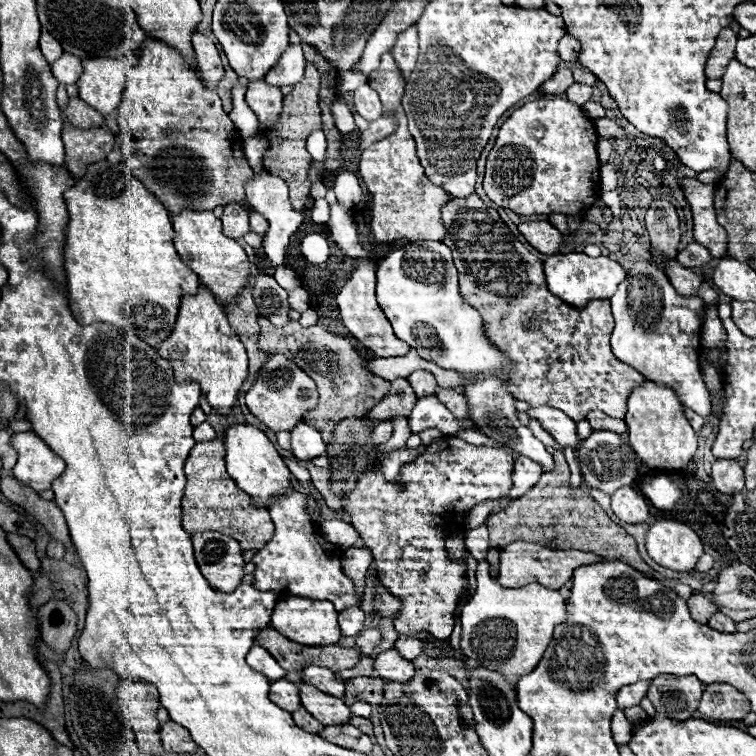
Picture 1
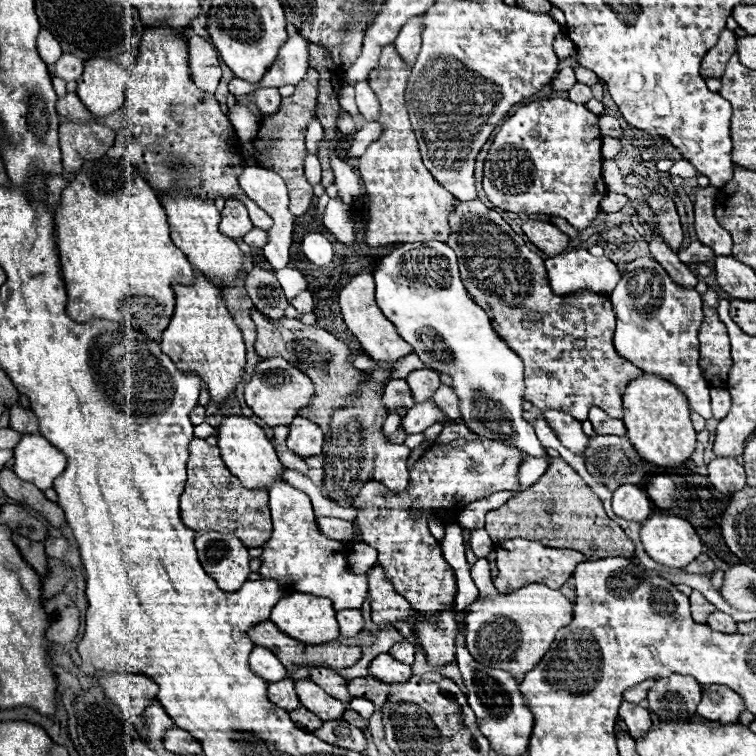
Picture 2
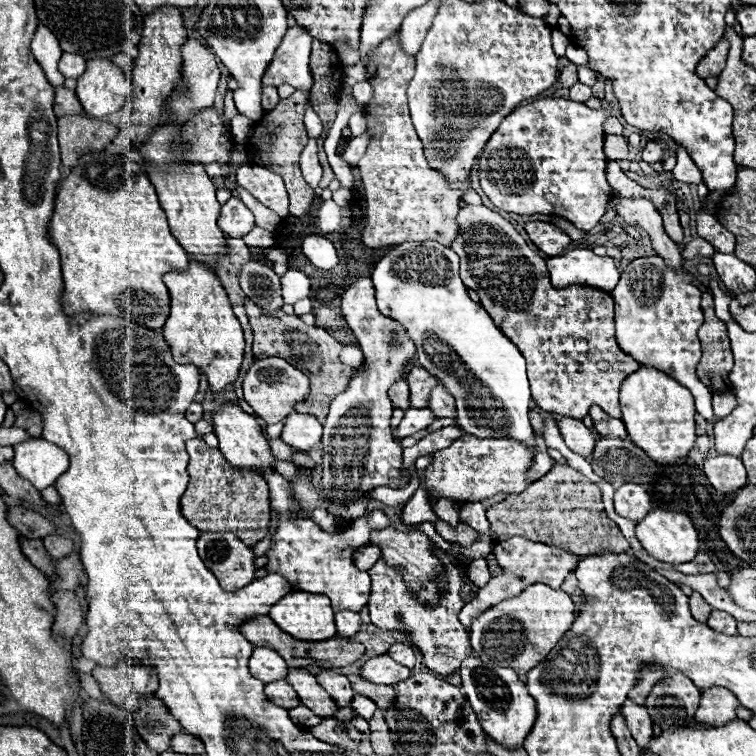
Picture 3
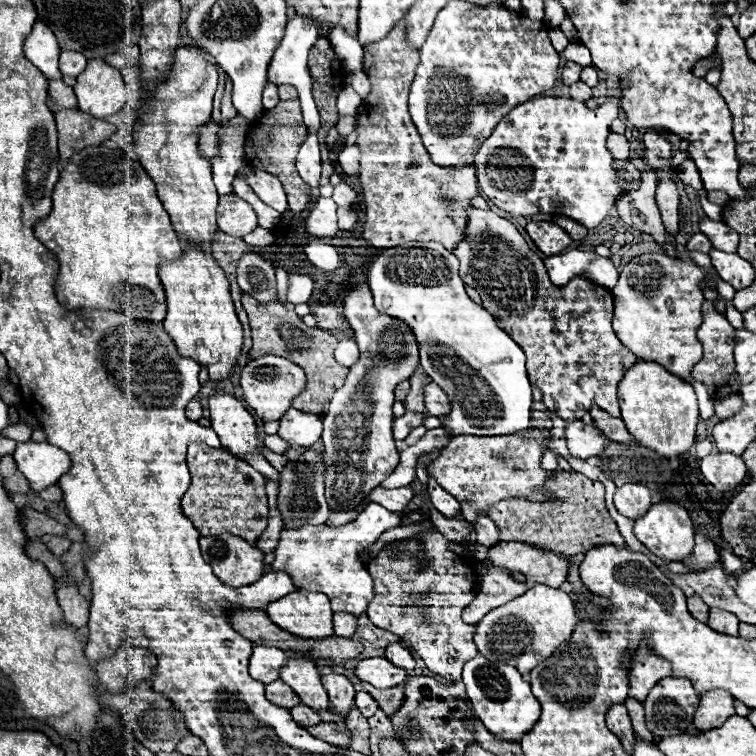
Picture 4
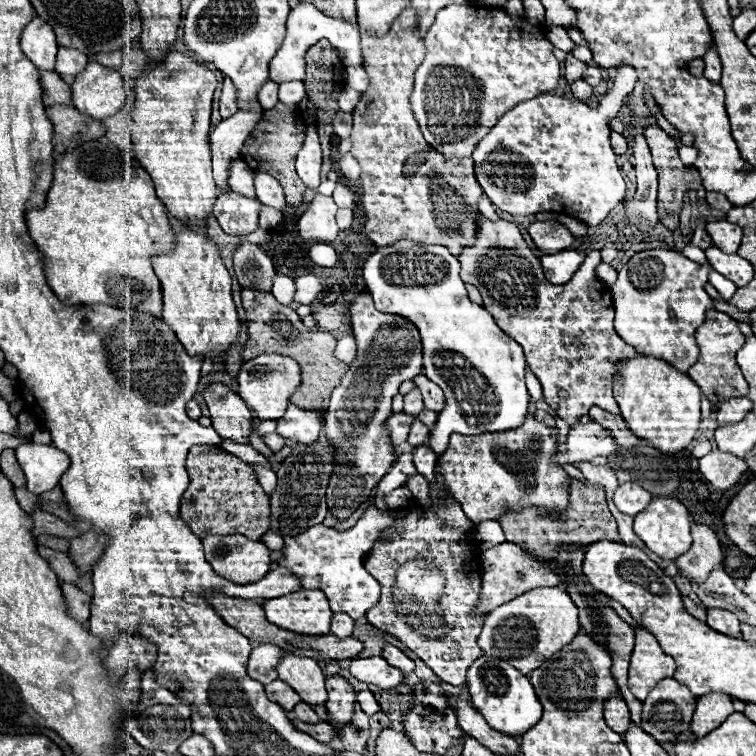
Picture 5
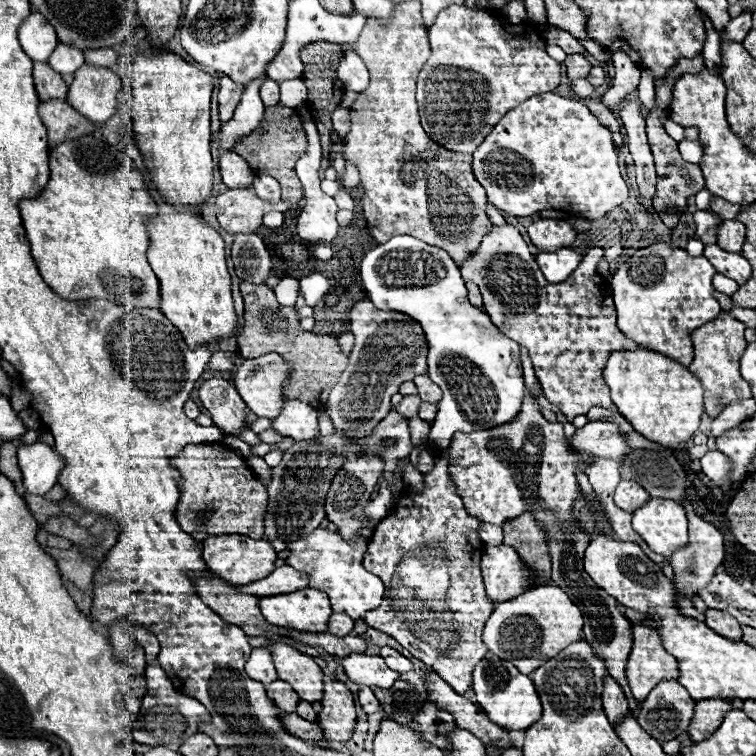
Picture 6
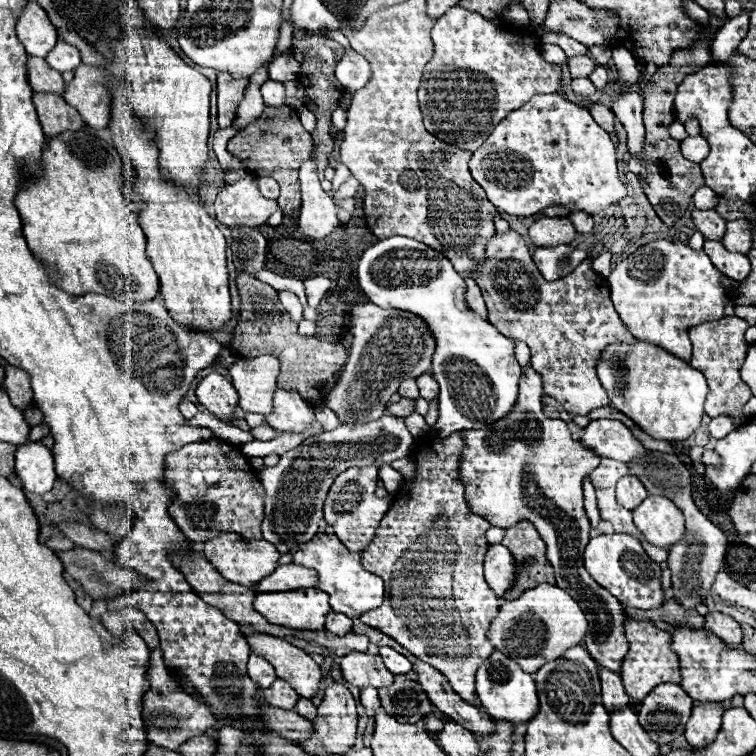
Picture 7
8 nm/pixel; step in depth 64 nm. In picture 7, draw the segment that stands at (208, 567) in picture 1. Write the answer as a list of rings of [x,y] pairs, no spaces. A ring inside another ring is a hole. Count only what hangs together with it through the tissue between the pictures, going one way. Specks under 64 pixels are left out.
[[[222,534],[218,538],[206,540],[204,542],[204,556],[206,560],[210,560],[210,564],[214,564],[214,568],[230,582],[242,584],[242,586],[252,586],[258,580],[270,576],[270,572],[274,572],[274,568],[278,566],[278,558],[280,552],[276,550],[274,544],[266,542],[266,540],[248,540],[242,538],[238,534]]]

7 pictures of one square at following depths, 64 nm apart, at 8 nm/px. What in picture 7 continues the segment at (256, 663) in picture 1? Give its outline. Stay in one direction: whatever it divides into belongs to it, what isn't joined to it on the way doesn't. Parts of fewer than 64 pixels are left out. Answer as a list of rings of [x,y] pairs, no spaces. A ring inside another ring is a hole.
[[[250,654],[250,660],[248,660],[248,676],[256,684],[260,684],[262,690],[278,678],[276,672],[274,672],[274,666],[268,660],[264,660],[262,656],[258,656],[258,654]]]

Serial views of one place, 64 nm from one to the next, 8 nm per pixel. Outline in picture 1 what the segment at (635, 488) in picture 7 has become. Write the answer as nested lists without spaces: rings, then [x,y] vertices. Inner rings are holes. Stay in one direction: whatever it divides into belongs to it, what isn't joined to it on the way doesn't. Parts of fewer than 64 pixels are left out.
[[[630,486],[618,488],[612,494],[612,512],[628,524],[642,524],[650,520],[650,506],[646,498]]]

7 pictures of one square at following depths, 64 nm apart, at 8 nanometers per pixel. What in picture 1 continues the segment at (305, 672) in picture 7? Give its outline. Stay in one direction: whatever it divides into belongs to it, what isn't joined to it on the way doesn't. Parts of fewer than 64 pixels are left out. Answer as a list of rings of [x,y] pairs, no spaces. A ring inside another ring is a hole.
[[[300,684],[300,698],[302,708],[306,708],[322,724],[348,724],[352,718],[350,706],[342,698],[324,694],[308,684]]]

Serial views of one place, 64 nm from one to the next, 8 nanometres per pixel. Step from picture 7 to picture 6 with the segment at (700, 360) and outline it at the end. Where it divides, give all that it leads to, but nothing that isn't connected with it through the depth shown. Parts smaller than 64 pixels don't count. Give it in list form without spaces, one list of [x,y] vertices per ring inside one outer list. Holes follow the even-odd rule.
[[[720,312],[714,320],[702,324],[692,334],[694,362],[688,368],[690,372],[694,372],[694,376],[700,378],[704,386],[704,408],[712,418],[716,418],[732,400],[752,398],[750,384],[740,376],[740,356],[742,350],[746,348],[744,330],[746,326],[740,320],[732,318],[726,312]]]

